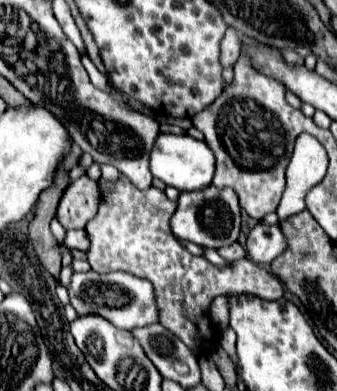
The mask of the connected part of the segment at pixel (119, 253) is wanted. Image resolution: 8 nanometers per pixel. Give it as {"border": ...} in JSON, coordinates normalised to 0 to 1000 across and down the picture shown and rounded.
{"border":[[[353,450],[353,460],[335,471],[335,486],[300,486],[294,501],[294,537],[288,552],[252,578],[252,593],[264,604],[264,639],[258,639],[258,670],[282,696],[329,696],[329,691],[371,691],[412,711],[436,711],[460,737],[460,772],[472,788],[472,829],[484,829],[496,844],[507,844],[525,864],[537,864],[579,910],[591,910],[608,890],[632,890],[644,875],[644,859],[632,854],[632,829],[620,813],[620,783],[626,772],[656,752],[703,752],[703,747],[757,747],[769,762],[792,767],[828,767],[840,762],[840,731],[798,691],[751,675],[739,660],[703,665],[685,685],[644,685],[626,670],[614,670],[602,655],[573,655],[519,604],[507,604],[501,588],[501,558],[513,552],[525,522],[490,501],[490,491],[466,481],[412,486],[377,460],[377,450]]]}

